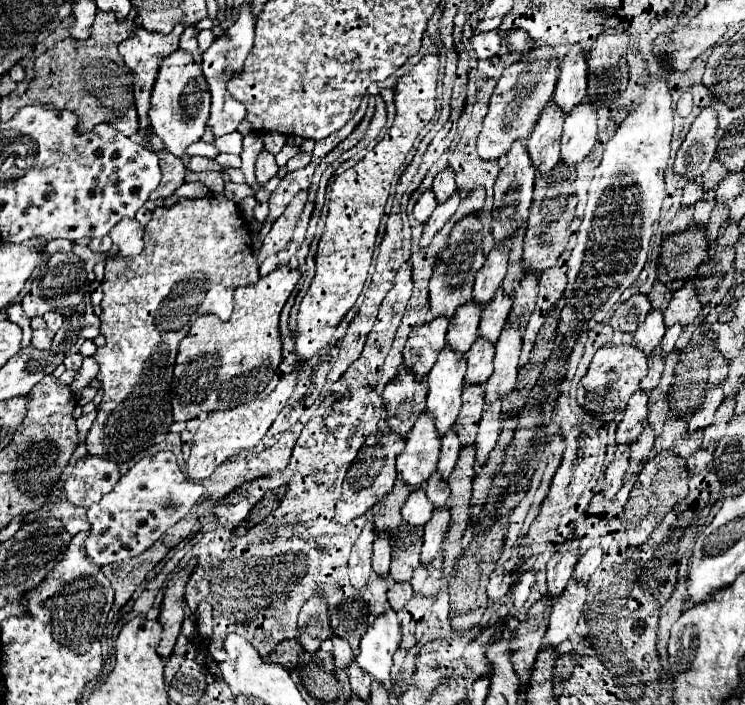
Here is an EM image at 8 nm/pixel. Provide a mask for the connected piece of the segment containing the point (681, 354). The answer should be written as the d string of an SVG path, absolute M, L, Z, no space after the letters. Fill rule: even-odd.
M701 322L685 328L673 352L665 358L665 370L659 384L649 392L649 424L663 428L669 416L685 416L687 420L701 408L703 398L711 388L723 384L729 374L729 360L719 350L719 322Z

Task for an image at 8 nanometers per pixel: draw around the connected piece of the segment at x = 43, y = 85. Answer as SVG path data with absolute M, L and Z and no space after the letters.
M99 10L89 40L63 38L35 60L35 78L31 80L27 96L43 106L73 110L79 116L79 132L93 130L97 124L107 122L125 136L135 134L139 120L133 104L133 78L117 46L137 28L139 22L131 18L119 20L115 14Z

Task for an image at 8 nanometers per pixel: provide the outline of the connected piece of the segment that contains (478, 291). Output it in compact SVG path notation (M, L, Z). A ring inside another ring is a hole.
M493 246L483 268L477 272L473 286L473 298L481 300L481 308L487 306L487 302L493 298L493 292L503 282L507 274L507 264L509 264L509 246Z

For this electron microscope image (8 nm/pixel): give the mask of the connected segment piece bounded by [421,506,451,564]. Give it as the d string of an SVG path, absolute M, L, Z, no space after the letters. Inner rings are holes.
M435 508L431 520L425 524L425 544L423 544L423 552L421 552L421 562L429 564L433 560L433 556L439 552L439 546L443 542L443 536L447 534L449 528L449 508Z

